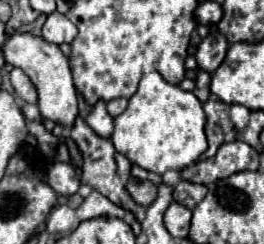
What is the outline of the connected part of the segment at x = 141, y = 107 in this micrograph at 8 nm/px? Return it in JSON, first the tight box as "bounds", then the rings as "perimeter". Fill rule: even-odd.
{"bounds":[110,72,208,174],"perimeter":[[[148,72],[136,94],[128,100],[128,108],[114,118],[114,134],[110,140],[130,162],[144,170],[164,174],[166,170],[184,170],[206,152],[208,140],[204,126],[206,114],[192,92],[166,82],[158,72]]]}

